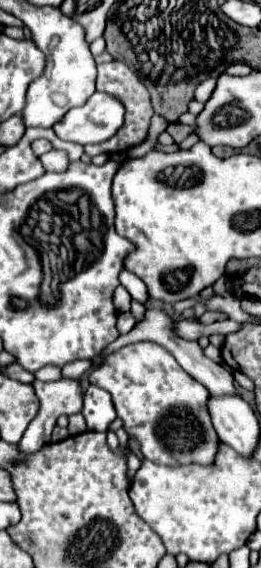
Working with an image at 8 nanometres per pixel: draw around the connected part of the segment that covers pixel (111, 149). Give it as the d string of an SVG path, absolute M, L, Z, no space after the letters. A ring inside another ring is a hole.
M112 61L112 63L100 63L98 65L98 79L96 79L96 91L102 91L102 93L110 93L114 95L116 99L122 101L124 109L126 109L126 119L124 119L124 127L118 129L118 133L108 139L108 141L102 141L98 145L86 145L84 147L84 153L94 157L94 155L100 155L100 153L106 153L106 155L112 155L112 153L126 153L130 147L142 143L146 137L148 137L148 125L150 125L150 117L152 117L152 105L150 105L150 95L146 91L146 87L142 85L142 81L130 71L128 65L120 63L120 61Z

